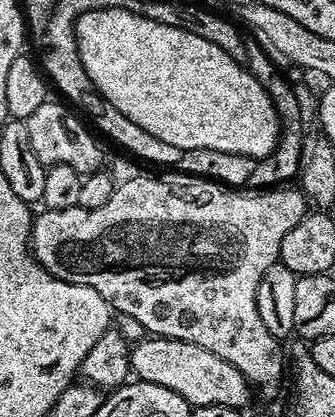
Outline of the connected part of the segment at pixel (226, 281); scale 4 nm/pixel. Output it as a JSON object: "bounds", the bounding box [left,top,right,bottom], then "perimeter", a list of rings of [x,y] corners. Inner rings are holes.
{"bounds":[32,172,306,398],"perimeter":[[[152,172],[156,174],[136,174],[133,178],[121,181],[116,190],[106,200],[106,204],[99,208],[66,208],[65,210],[45,210],[41,209],[32,219],[32,254],[58,280],[66,280],[70,284],[82,284],[86,288],[94,288],[98,296],[105,298],[117,315],[125,314],[128,318],[133,318],[142,329],[148,330],[149,335],[158,338],[173,338],[174,340],[186,340],[190,344],[198,344],[198,348],[206,348],[214,352],[214,356],[222,356],[226,364],[234,364],[242,376],[246,376],[249,386],[260,390],[266,397],[272,398],[276,394],[276,389],[280,386],[280,381],[284,378],[284,354],[280,351],[281,339],[275,338],[262,324],[262,316],[258,316],[258,284],[262,276],[266,276],[266,268],[270,268],[274,263],[280,261],[280,249],[282,239],[298,220],[302,220],[306,213],[306,199],[299,189],[290,189],[287,185],[279,185],[271,189],[249,189],[233,188],[223,185],[211,178],[203,178],[197,174],[186,174],[181,172]]]}

